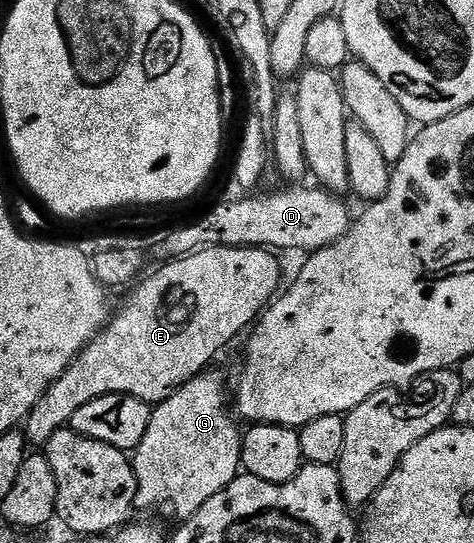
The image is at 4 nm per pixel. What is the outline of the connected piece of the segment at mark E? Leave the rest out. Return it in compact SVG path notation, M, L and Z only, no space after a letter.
M204 247L194 251L191 255L185 255L182 259L172 259L163 262L161 264L162 268L160 268L155 275L147 274L145 278L129 292L131 295L127 297L126 304L124 304L119 311L117 308L116 314L107 322L106 326L98 332L97 337L75 357L72 361L72 365L68 365L68 369L51 385L51 387L49 387L49 389L47 389L44 393L44 397L40 397L40 401L34 406L32 413L24 420L24 434L27 444L34 446L35 443L35 445L38 446L35 448L45 448L46 443L52 441L52 433L63 430L63 428L69 424L70 418L76 413L76 409L84 409L84 405L88 405L88 401L99 399L105 395L131 395L137 399L143 399L145 403L157 405L163 403L174 391L180 390L188 380L195 379L198 375L202 374L203 371L207 370L207 368L213 364L210 362L212 362L242 330L245 332L247 328L261 316L262 312L270 306L275 296L279 294L283 283L282 267L278 264L277 258L279 259L279 256L275 254L273 250L260 247Z

